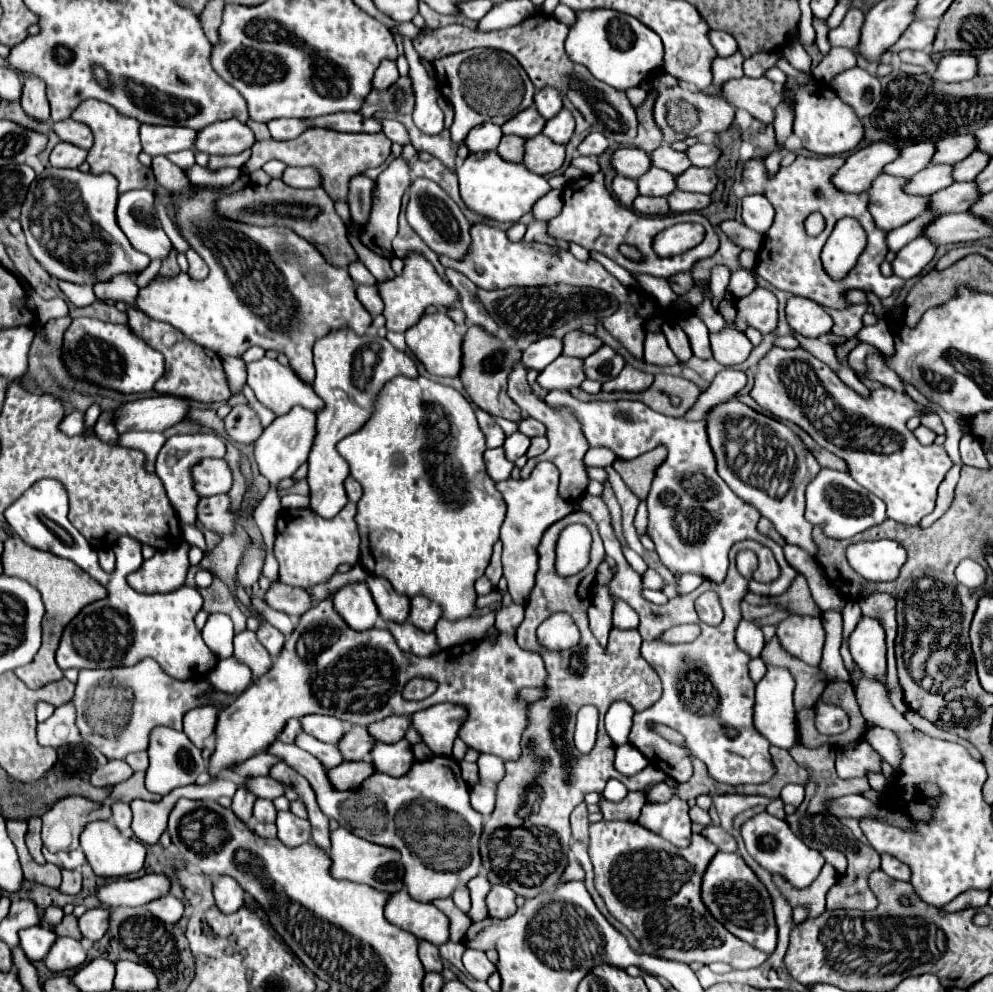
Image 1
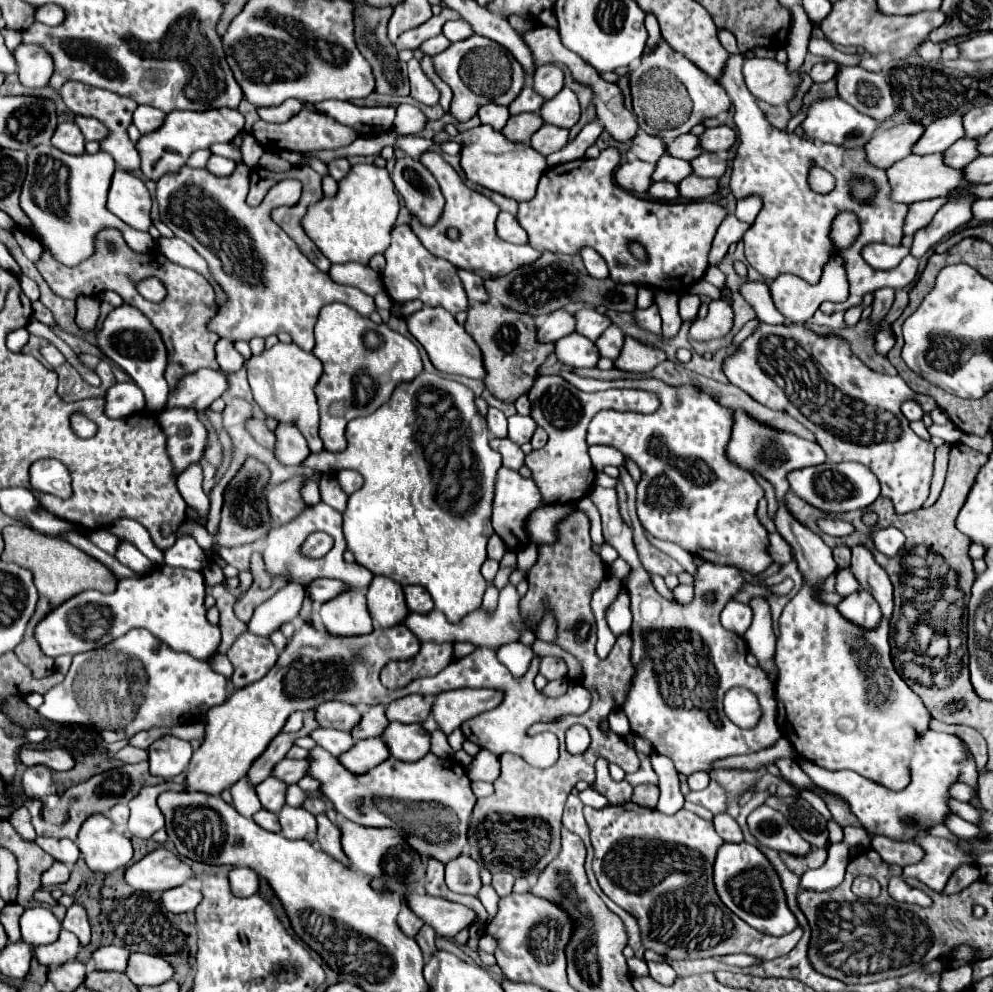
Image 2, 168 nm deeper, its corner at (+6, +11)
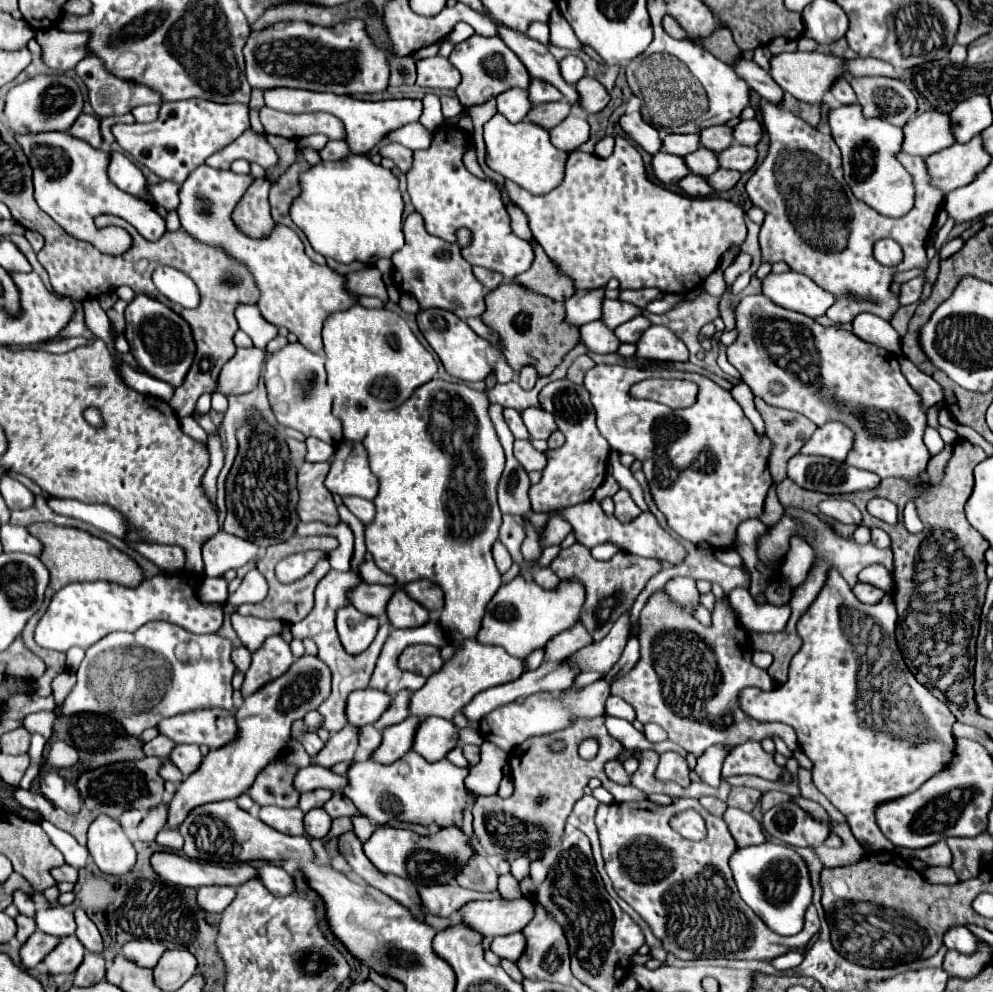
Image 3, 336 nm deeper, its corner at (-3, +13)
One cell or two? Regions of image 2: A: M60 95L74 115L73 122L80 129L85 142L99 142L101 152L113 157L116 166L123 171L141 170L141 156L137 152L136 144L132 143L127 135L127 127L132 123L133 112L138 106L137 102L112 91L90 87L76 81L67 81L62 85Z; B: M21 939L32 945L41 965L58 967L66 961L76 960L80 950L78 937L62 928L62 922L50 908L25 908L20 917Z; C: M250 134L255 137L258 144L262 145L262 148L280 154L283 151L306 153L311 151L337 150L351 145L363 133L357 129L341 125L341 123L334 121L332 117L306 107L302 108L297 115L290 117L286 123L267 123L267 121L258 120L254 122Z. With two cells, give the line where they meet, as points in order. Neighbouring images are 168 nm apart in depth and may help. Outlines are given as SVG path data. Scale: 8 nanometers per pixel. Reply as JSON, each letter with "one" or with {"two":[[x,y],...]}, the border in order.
{"A":{"two":[[74,116],[76,114],[83,114],[94,117],[107,131],[100,142]]},"B":{"two":[[62,928],[52,942],[41,944],[34,949]]},"C":"one"}

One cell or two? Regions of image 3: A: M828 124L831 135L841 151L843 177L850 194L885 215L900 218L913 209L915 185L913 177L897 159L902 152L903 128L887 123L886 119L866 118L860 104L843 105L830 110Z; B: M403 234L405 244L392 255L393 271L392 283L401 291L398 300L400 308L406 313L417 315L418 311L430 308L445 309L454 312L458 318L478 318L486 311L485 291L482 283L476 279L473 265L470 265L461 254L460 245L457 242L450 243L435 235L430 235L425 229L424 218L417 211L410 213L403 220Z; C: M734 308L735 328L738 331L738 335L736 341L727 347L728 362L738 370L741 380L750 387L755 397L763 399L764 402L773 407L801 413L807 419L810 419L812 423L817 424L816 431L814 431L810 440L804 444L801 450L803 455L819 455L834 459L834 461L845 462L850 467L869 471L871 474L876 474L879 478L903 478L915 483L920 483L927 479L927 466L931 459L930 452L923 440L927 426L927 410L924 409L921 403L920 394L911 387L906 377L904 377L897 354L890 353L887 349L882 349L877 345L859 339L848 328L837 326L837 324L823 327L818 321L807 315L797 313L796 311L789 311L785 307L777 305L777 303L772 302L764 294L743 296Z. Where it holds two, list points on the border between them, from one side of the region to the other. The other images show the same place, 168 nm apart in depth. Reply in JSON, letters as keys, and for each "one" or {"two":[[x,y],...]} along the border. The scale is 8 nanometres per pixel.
{"A":"one","B":{"two":[[401,292],[409,293],[418,303],[420,309]]},"C":{"two":[[817,426],[831,419],[840,419],[849,426],[854,433],[854,440],[845,461]]}}

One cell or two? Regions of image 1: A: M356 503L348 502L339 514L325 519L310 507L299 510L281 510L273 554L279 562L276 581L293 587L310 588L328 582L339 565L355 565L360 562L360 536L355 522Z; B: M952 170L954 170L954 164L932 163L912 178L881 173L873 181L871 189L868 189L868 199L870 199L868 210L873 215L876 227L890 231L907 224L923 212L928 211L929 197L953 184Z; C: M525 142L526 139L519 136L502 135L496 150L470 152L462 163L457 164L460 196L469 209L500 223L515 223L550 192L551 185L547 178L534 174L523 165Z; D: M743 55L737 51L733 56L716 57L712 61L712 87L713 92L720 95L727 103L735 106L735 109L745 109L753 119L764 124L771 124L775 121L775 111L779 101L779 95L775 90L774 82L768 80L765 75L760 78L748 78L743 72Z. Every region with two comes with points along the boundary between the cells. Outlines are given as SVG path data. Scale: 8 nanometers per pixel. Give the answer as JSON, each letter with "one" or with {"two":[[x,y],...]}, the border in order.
{"A":"one","B":{"two":[[910,178],[904,188],[909,193],[928,197]]},"C":{"two":[[495,151],[504,159],[521,163]]},"D":{"two":[[743,77],[729,80],[715,92]]}}

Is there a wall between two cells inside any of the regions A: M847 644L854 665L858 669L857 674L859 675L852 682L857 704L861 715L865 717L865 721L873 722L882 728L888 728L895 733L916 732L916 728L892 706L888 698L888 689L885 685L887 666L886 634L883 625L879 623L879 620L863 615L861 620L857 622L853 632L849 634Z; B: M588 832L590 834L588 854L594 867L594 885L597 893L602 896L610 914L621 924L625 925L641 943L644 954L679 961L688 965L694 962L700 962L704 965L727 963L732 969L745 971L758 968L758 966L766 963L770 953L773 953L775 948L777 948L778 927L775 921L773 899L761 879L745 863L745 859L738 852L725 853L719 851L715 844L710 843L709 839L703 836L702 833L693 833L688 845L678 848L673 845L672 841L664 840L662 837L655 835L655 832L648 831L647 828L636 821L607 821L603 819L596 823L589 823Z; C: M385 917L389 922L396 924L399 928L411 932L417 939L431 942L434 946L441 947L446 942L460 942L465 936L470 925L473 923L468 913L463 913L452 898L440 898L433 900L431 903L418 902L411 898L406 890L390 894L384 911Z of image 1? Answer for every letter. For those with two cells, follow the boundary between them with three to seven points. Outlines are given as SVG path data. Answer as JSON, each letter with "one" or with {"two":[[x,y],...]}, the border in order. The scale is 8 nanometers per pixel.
{"A":{"two":[[858,675],[871,680],[884,683]]},"B":{"two":[[719,851],[703,872],[699,889],[702,902],[729,931],[769,953]]},"C":{"two":[[431,903],[449,921],[449,940]]}}

